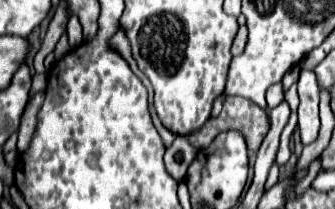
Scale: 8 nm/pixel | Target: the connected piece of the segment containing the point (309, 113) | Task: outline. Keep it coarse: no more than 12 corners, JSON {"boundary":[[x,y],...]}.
{"boundary":[[299,76],[299,132],[303,144],[319,136],[319,86]]}

